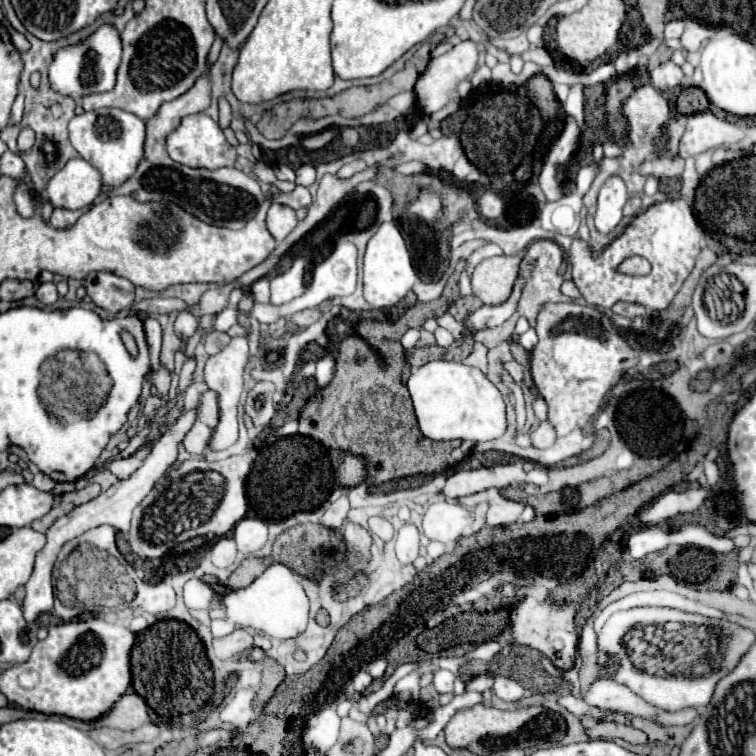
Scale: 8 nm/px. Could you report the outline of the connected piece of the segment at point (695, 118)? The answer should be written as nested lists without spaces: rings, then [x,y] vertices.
[[[702,111],[686,117],[686,131],[678,145],[680,157],[694,157],[708,149],[738,143],[742,139],[740,125],[730,125],[712,111]]]

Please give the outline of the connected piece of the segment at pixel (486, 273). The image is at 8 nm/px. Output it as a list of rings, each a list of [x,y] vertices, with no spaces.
[[[522,255],[484,259],[472,273],[472,291],[484,305],[500,305],[512,293]]]

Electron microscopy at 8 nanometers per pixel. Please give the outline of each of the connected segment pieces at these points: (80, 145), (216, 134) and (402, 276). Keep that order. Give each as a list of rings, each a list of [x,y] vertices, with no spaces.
[[[104,107],[98,111],[86,111],[82,115],[76,115],[68,123],[68,131],[72,147],[80,153],[82,159],[90,161],[96,169],[100,169],[104,185],[122,185],[134,173],[138,161],[142,159],[142,145],[146,139],[144,121],[132,113],[126,113],[124,109]]]
[[[194,113],[184,117],[182,125],[166,139],[166,145],[168,145],[170,159],[186,167],[220,169],[220,167],[234,167],[236,163],[236,147],[232,147],[226,141],[220,125],[212,121],[206,113]]]
[[[382,223],[378,233],[368,241],[362,265],[362,281],[364,281],[364,297],[374,307],[392,307],[396,305],[416,283],[418,275],[412,267],[412,259],[400,229],[394,223]]]

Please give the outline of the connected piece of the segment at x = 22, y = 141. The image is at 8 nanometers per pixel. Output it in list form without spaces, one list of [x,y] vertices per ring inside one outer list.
[[[24,127],[22,133],[18,135],[18,149],[20,153],[28,153],[34,145],[34,131],[30,127]]]

